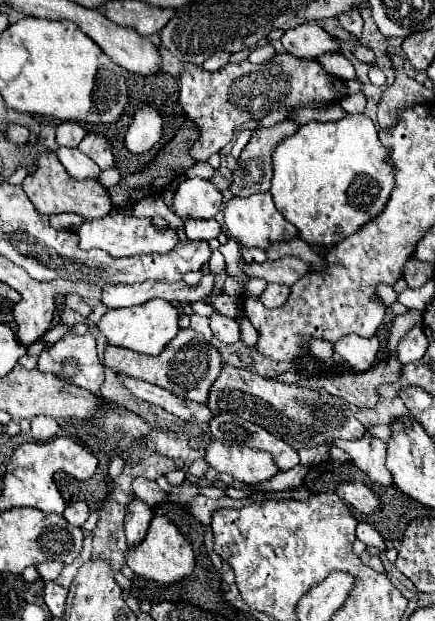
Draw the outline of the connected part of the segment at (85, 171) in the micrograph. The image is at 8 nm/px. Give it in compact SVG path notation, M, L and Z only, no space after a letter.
M59 148L57 156L61 160L61 164L69 170L69 176L75 180L99 180L101 168L91 162L89 156L85 156L83 152L79 152L77 148Z

